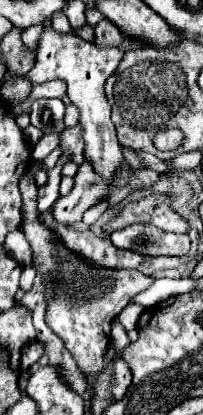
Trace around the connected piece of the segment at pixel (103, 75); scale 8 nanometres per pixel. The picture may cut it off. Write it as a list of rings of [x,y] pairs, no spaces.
[[[45,20],[43,28],[45,28],[45,32],[41,34],[37,62],[29,70],[27,78],[33,84],[43,84],[43,82],[55,80],[55,78],[59,78],[67,84],[67,98],[81,112],[79,124],[83,126],[85,158],[91,162],[93,170],[101,178],[111,180],[123,162],[123,154],[121,154],[121,146],[117,142],[115,126],[111,122],[111,106],[105,98],[103,88],[105,88],[105,80],[117,70],[125,52],[119,48],[97,48],[91,42],[85,42],[83,38],[79,38],[75,34],[57,34],[51,28],[51,20]]]

